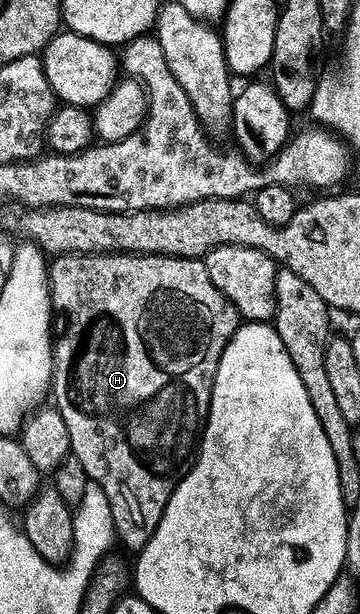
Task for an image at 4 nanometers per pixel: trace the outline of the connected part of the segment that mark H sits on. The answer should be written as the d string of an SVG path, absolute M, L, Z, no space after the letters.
M62 255L52 260L49 269L49 289L53 292L53 310L65 315L69 315L69 328L65 331L65 336L60 336L59 342L55 347L56 363L53 373L52 394L57 394L55 406L57 412L63 417L63 421L67 421L67 430L71 433L71 445L73 446L72 456L79 459L83 469L89 474L90 480L101 486L103 493L107 493L107 501L111 501L111 509L113 510L113 529L118 540L125 542L125 547L132 553L139 553L151 541L151 537L155 533L155 529L159 529L159 521L163 521L163 513L167 509L167 505L171 501L171 497L175 493L175 489L185 479L186 473L189 472L191 464L194 462L197 448L201 441L201 432L205 429L205 421L209 417L209 406L211 405L211 397L213 396L213 386L215 385L215 373L219 373L219 361L223 357L223 353L227 349L227 345L232 341L233 334L237 332L238 327L242 326L243 320L238 315L235 305L231 305L231 301L227 301L227 297L223 297L223 293L219 293L219 289L215 289L215 285L211 285L211 273L207 273L207 265L199 259L180 259L179 257L167 257L166 255Z

